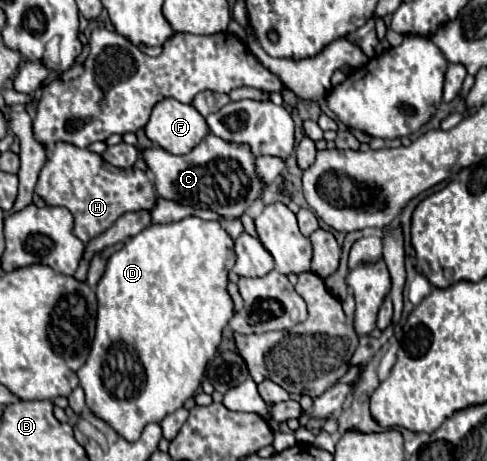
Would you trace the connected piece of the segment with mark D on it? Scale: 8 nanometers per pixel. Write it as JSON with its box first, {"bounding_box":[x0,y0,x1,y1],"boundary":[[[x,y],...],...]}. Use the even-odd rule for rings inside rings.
{"bounding_box":[77,216,235,442],"boundary":[[[197,216],[183,218],[173,224],[151,224],[137,236],[129,238],[125,246],[115,252],[105,268],[103,278],[95,286],[99,310],[97,310],[97,334],[87,362],[77,370],[81,388],[85,390],[87,408],[101,420],[105,420],[119,436],[135,442],[141,430],[149,422],[161,422],[167,414],[175,412],[189,400],[201,386],[201,379],[209,358],[217,352],[221,332],[233,316],[233,300],[227,294],[227,272],[235,264],[233,240],[215,222],[201,220]],[[113,344],[125,344],[137,356],[141,368],[129,368],[129,384],[113,378],[105,372],[105,356]]]}

